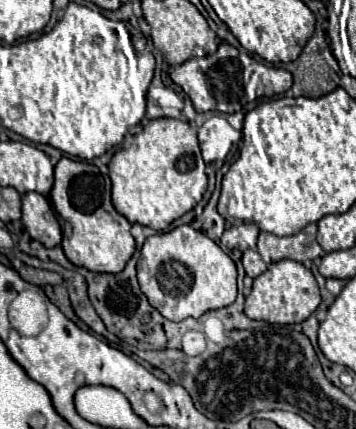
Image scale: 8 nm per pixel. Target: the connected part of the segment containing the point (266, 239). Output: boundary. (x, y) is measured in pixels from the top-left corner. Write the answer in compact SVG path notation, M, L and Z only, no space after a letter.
M308 224L298 234L284 236L284 238L268 232L260 232L258 254L267 265L270 265L284 258L296 262L308 262L324 256L324 250L316 242L316 224Z

